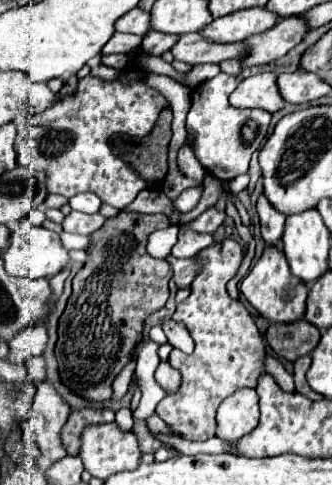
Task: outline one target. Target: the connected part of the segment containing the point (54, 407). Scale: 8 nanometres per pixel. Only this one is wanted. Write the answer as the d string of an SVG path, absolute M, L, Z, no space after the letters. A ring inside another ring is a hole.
M46 381L38 383L38 393L30 419L36 429L38 449L50 461L58 461L66 455L66 449L60 439L60 431L68 421L68 415L70 415L70 407L62 401L56 389Z

